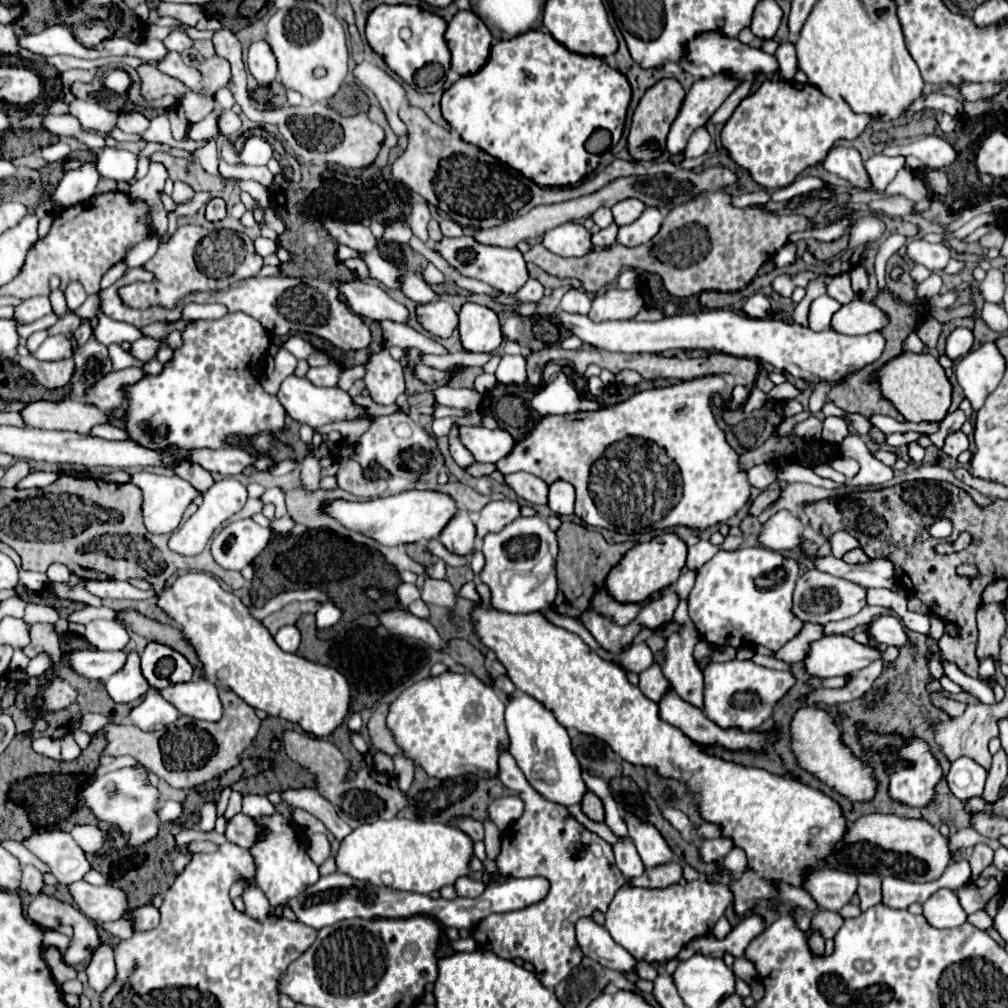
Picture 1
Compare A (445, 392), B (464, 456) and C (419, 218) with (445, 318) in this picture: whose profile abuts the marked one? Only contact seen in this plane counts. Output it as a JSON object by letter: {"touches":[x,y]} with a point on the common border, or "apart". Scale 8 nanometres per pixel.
{"A":"apart","B":"apart","C":"apart"}

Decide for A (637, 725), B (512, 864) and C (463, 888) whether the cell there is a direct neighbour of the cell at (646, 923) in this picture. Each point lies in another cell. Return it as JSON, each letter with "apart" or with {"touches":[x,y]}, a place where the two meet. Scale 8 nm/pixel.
{"A":{"touches":[731,890]},"B":{"touches":[613,897]},"C":"apart"}

